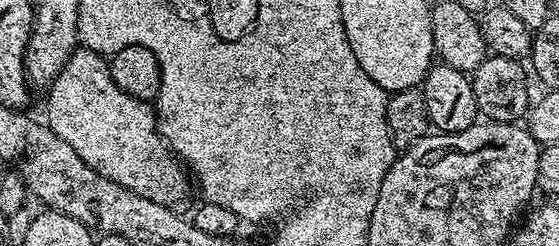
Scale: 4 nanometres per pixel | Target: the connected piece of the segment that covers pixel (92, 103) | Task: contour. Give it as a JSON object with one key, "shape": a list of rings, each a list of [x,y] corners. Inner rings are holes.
{"shape":[[[85,47],[76,48],[64,63],[54,84],[49,87],[48,94],[50,94],[50,102],[46,105],[45,120],[50,130],[60,135],[60,139],[64,139],[64,143],[68,143],[68,147],[72,147],[72,151],[76,151],[76,155],[80,155],[80,159],[88,163],[88,167],[120,183],[120,187],[128,191],[136,191],[136,195],[144,195],[144,199],[163,203],[178,203],[174,201],[185,199],[187,170],[158,134],[158,119],[153,104],[132,99],[132,95],[124,95],[124,91],[120,91],[120,87],[112,83],[110,66],[103,54]]]}

